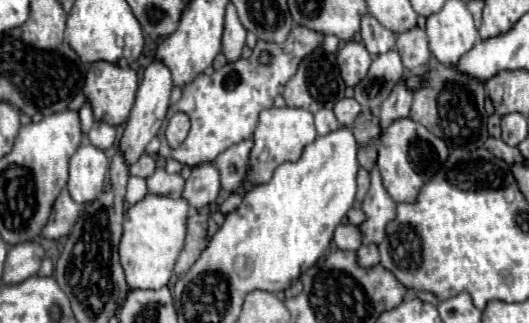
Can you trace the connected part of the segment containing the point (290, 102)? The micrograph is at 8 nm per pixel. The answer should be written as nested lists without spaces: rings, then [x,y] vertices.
[[[316,49],[312,55],[304,57],[302,63],[298,65],[298,71],[294,73],[294,77],[286,83],[282,97],[286,99],[288,107],[300,107],[300,109],[306,109],[312,113],[316,113],[320,109],[332,109],[336,105],[336,101],[340,101],[344,97],[344,81],[340,77],[334,55],[326,53],[322,49]]]

